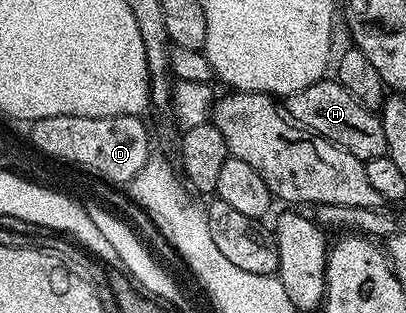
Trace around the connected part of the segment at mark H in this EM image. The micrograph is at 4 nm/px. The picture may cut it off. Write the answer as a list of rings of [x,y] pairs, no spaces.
[[[334,77],[317,79],[297,95],[289,96],[284,103],[284,111],[299,127],[306,127],[324,137],[329,143],[352,153],[352,157],[368,160],[386,154],[386,138],[382,128],[382,117],[377,111],[364,109],[348,89]]]

